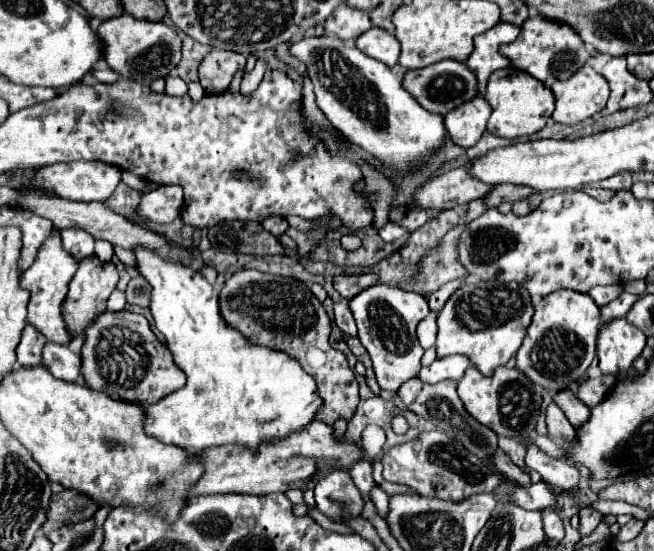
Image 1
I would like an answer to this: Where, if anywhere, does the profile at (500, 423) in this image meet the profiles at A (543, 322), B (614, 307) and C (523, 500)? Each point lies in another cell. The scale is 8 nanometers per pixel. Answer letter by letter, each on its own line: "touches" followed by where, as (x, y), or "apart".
A: touches (529, 377)
B: apart
C: apart

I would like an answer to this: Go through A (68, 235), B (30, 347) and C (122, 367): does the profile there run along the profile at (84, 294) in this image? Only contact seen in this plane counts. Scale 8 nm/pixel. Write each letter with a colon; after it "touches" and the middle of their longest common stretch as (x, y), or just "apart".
A: touches (86, 257)
B: apart
C: touches (92, 323)

